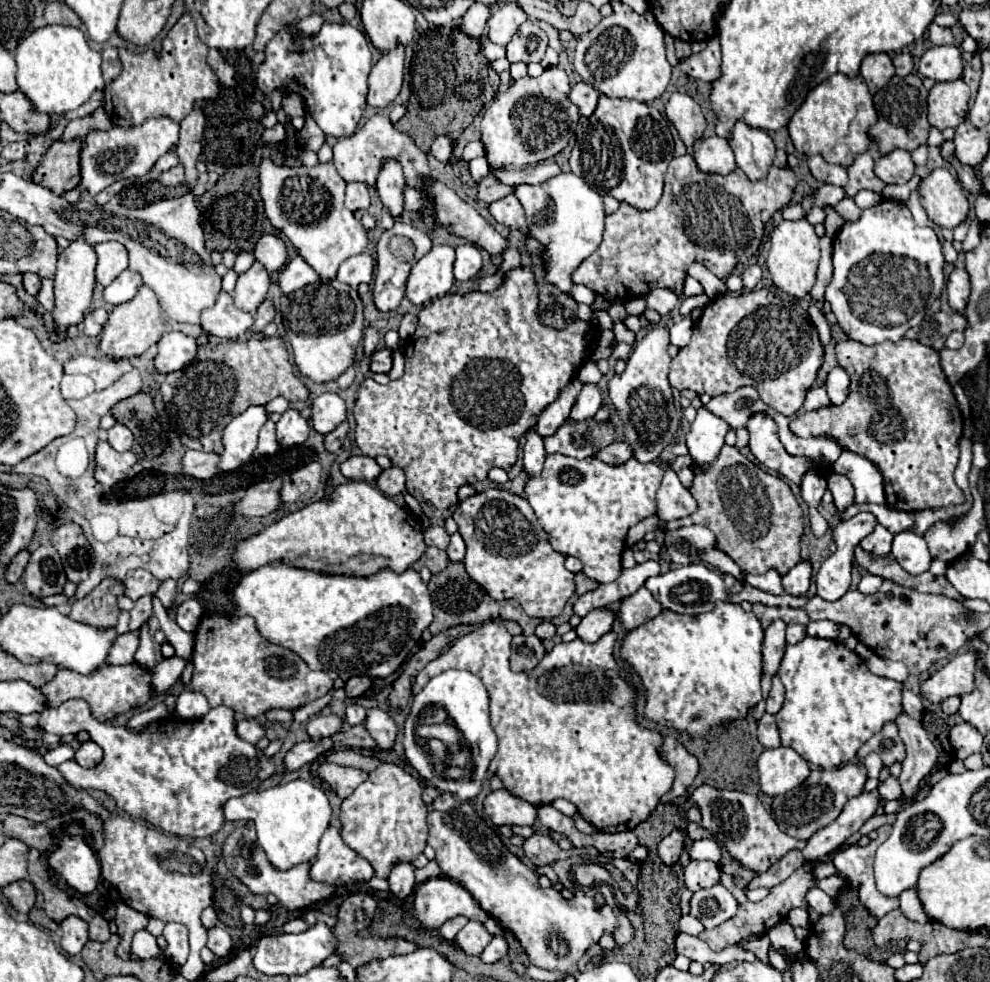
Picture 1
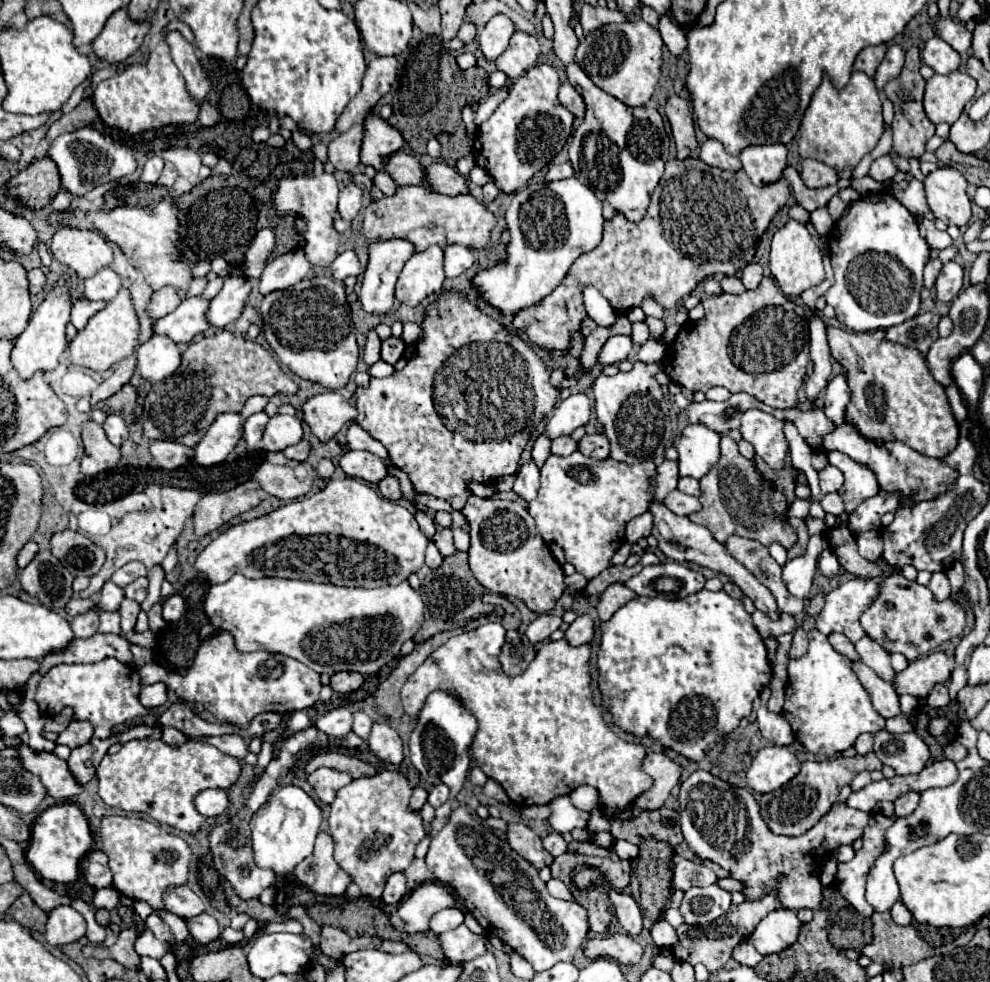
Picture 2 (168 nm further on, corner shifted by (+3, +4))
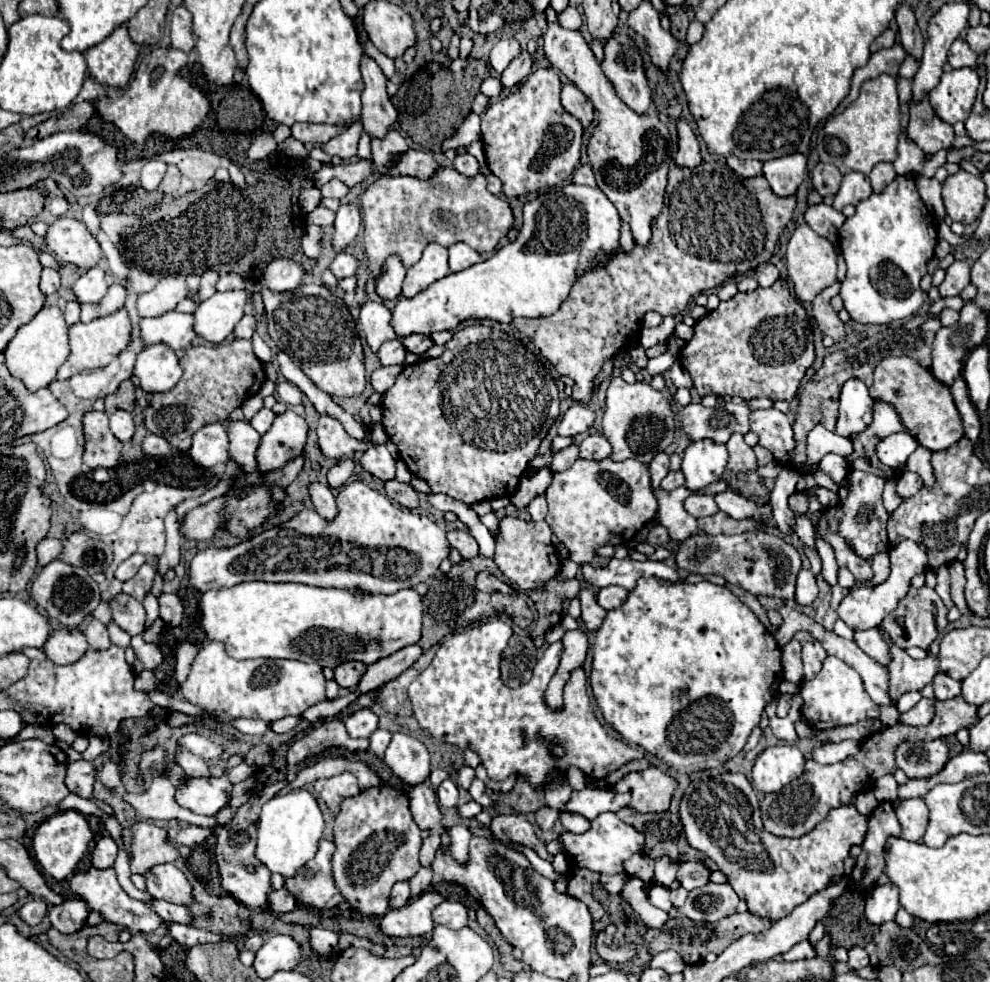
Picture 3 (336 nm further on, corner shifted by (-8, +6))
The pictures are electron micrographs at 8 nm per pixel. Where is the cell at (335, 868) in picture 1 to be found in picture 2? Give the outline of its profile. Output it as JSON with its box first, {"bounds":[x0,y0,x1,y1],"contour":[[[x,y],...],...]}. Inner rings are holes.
{"bounds":[295,833,349,897],"contour":[[[319,833],[315,841],[313,855],[305,857],[295,869],[295,879],[317,895],[341,897],[349,887],[345,871],[339,871],[339,865],[333,859],[333,839],[329,833]]]}

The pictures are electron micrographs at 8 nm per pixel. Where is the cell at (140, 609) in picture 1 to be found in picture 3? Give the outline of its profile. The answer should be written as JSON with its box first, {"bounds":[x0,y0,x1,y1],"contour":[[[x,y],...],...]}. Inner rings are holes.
{"bounds":[110,593,146,635],"contour":[[[126,593],[116,595],[116,599],[110,601],[112,607],[112,617],[114,621],[130,635],[142,633],[144,631],[144,619],[146,619],[146,611],[142,607],[142,603],[138,603],[136,599],[128,597]]]}

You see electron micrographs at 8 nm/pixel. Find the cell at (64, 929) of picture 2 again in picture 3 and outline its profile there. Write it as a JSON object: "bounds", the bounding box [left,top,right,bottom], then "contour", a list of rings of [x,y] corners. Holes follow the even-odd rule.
{"bounds":[48,899,90,935],"contour":[[[68,899],[62,905],[54,905],[48,911],[52,927],[64,935],[78,933],[86,925],[88,915],[90,915],[90,909],[82,899]]]}

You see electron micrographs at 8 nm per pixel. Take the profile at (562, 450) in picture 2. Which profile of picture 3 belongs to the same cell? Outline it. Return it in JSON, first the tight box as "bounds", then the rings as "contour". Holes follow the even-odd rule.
{"bounds":[550,445,578,473],"contour":[[[570,445],[570,447],[566,447],[566,449],[556,453],[556,457],[554,457],[550,467],[552,467],[554,473],[558,473],[558,471],[568,469],[576,459],[578,459],[578,445]]]}

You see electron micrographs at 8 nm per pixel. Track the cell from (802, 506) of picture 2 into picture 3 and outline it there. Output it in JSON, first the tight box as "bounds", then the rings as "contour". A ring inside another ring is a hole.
{"bounds":[788,492,809,513],"contour":[[[796,492],[789,497],[788,504],[794,513],[806,513],[809,502],[803,493]]]}

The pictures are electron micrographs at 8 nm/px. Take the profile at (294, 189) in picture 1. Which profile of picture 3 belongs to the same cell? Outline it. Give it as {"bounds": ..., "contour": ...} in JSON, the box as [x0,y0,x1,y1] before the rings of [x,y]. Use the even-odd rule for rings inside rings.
{"bounds":[320,179,348,199],"contour":[[[332,179],[332,181],[328,181],[320,191],[322,191],[324,197],[338,197],[338,199],[342,199],[342,197],[348,195],[348,187],[346,187],[340,179]]]}

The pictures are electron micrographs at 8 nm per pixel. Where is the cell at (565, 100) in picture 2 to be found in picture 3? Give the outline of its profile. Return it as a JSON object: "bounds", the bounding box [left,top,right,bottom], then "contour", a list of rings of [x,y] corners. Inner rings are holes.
{"bounds":[562,83,594,127],"contour":[[[572,83],[562,87],[562,107],[574,115],[576,119],[580,119],[580,123],[584,127],[588,127],[592,123],[594,117],[594,105],[590,103],[590,99]]]}

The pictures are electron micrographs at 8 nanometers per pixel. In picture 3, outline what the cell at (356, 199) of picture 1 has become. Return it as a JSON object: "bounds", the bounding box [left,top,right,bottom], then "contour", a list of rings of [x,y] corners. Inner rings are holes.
{"bounds":[332,203,362,251],"contour":[[[346,203],[338,209],[336,221],[334,221],[334,235],[332,235],[332,247],[336,251],[344,251],[360,233],[362,215],[356,203]]]}

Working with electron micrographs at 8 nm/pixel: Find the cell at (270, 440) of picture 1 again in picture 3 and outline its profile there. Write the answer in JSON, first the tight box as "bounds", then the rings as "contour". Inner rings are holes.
{"bounds":[250,407,274,435],"contour":[[[262,407],[256,415],[254,415],[254,419],[250,421],[250,425],[262,435],[262,433],[266,433],[270,427],[272,427],[272,423],[274,423],[274,411],[272,409],[266,409],[266,407]]]}

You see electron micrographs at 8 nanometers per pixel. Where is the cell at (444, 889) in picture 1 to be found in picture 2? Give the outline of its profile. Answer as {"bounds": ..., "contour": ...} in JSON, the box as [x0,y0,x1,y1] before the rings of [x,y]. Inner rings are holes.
{"bounds":[391,881,453,933],"contour":[[[427,881],[411,895],[407,901],[399,903],[399,909],[391,915],[391,925],[403,933],[423,933],[429,929],[429,919],[435,911],[453,907],[453,893],[435,881]]]}

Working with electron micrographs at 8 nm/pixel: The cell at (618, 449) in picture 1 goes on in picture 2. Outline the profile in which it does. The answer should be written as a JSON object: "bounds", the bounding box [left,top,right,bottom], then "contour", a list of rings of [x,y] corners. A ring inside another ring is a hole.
{"bounds":[577,433,609,459],"contour":[[[603,433],[601,435],[585,435],[577,443],[577,451],[587,457],[593,457],[593,459],[607,459],[609,457],[609,441]]]}

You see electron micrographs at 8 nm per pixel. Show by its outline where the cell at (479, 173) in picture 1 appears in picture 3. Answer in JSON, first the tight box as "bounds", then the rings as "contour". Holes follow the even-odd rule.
{"bounds":[452,153,478,177],"contour":[[[466,153],[466,155],[456,155],[456,159],[452,161],[454,163],[454,169],[456,171],[460,171],[462,175],[468,175],[468,177],[474,177],[476,173],[478,173],[478,161],[470,155],[470,153]]]}

